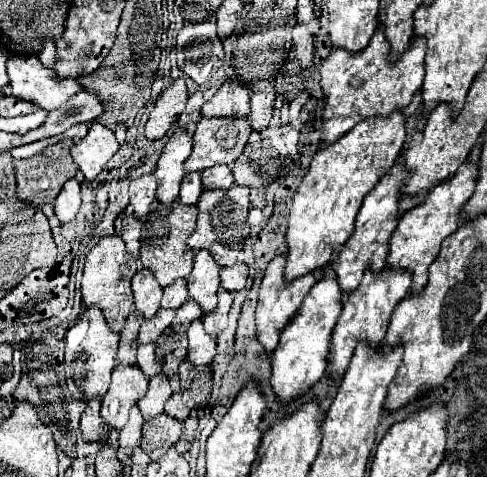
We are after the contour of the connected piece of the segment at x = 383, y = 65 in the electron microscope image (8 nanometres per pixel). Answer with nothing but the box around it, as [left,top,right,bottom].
[321,24,425,142]

